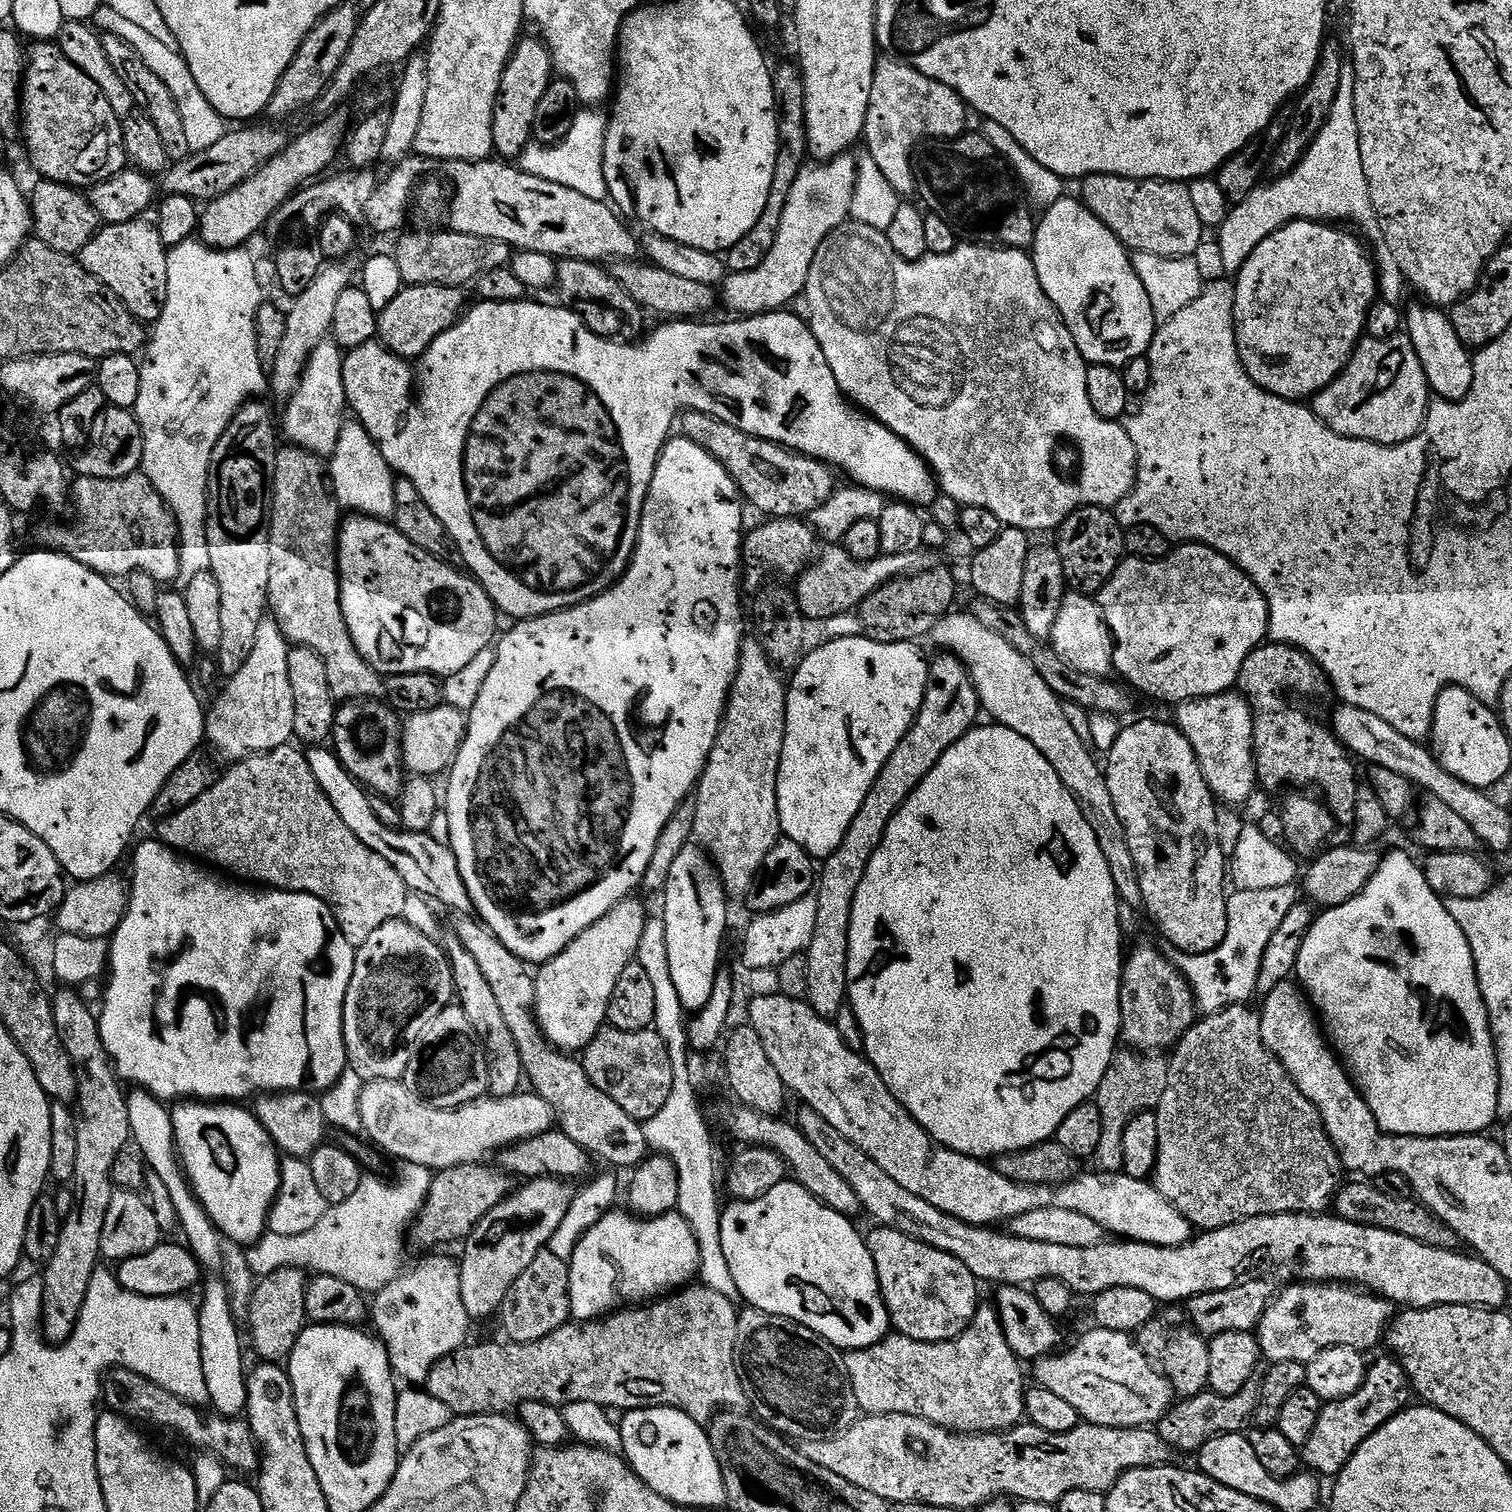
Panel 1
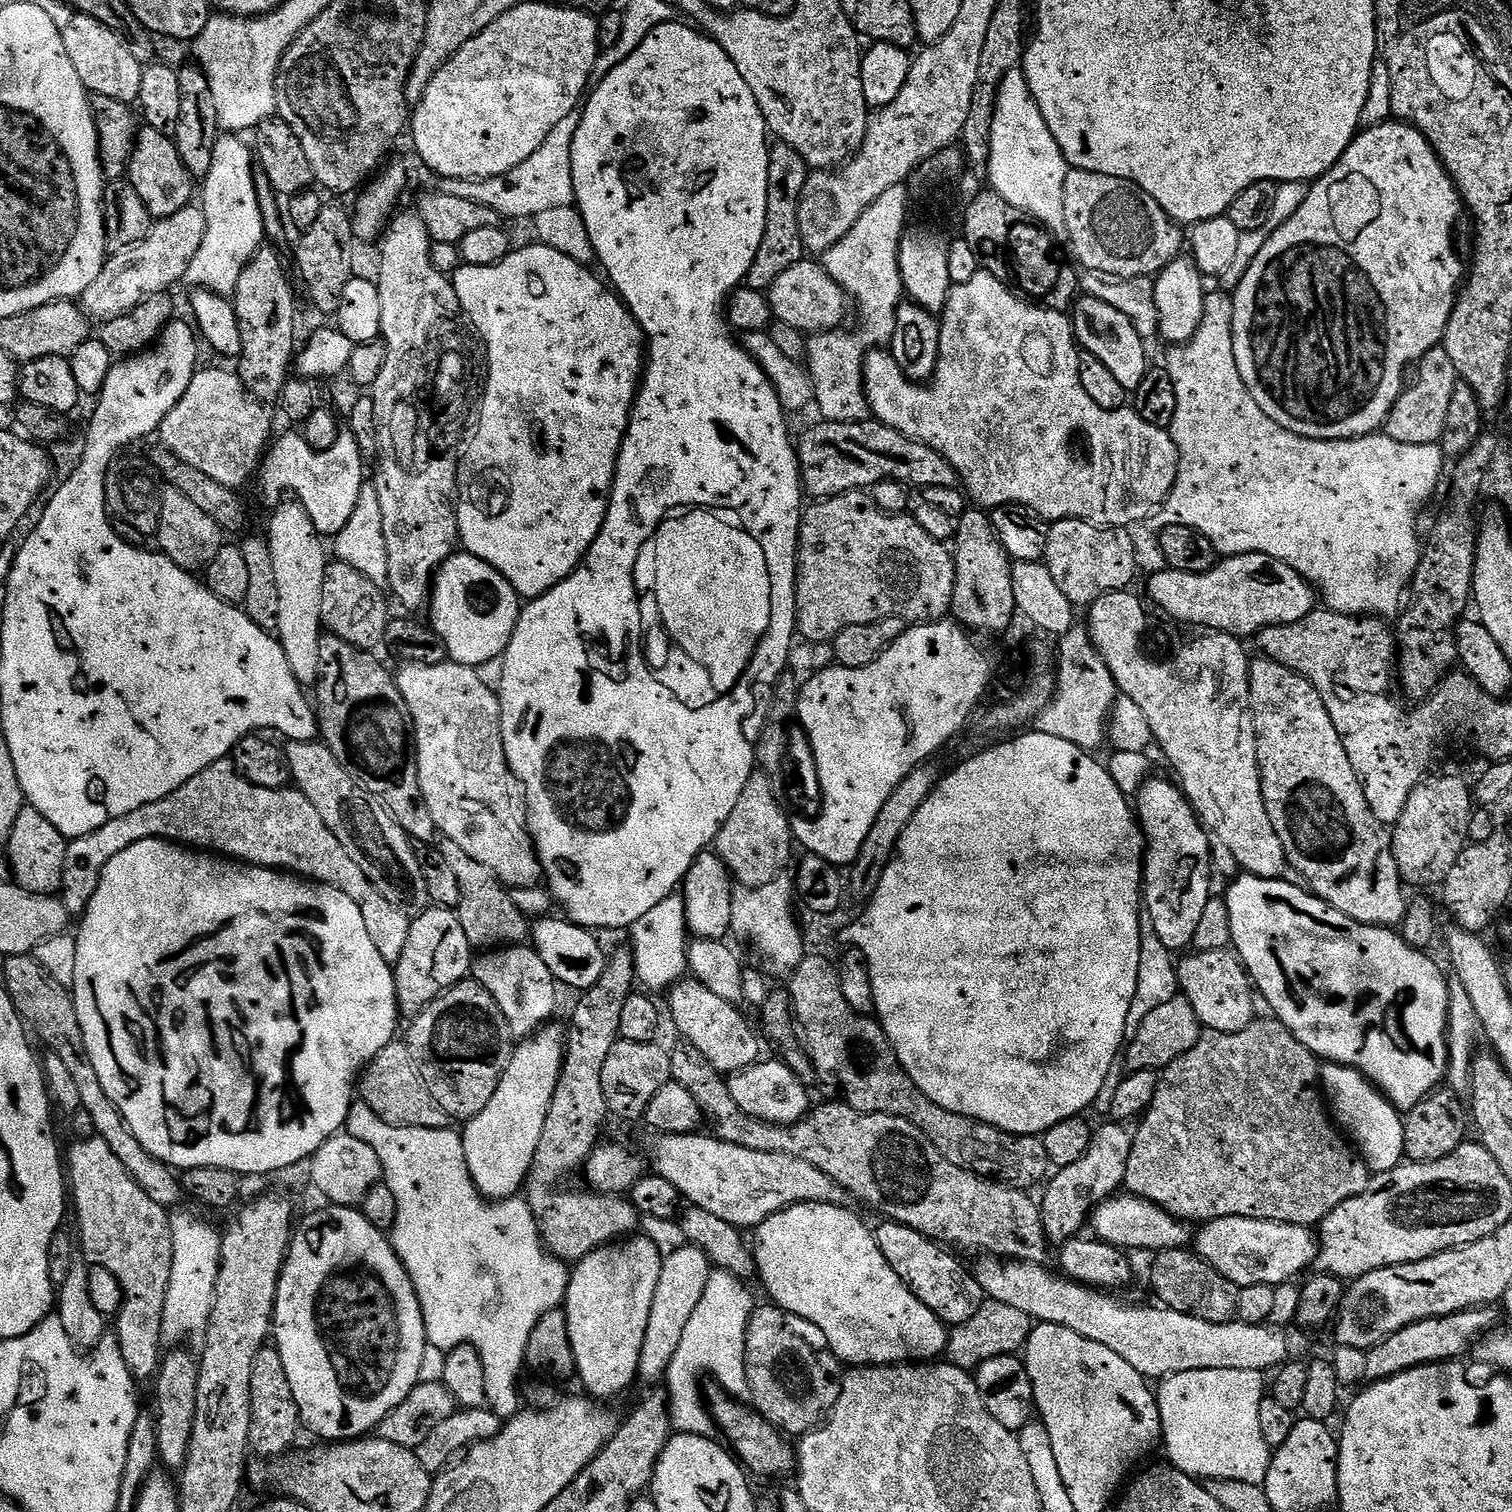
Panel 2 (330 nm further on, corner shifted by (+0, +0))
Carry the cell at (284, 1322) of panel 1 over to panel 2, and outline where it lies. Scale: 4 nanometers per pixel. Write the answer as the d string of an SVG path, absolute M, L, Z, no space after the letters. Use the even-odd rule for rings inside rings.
M265 1346L261 1348L260 1353L256 1355L256 1357L252 1360L252 1369L250 1370L250 1414L252 1415L252 1421L250 1422L250 1438L248 1439L249 1449L251 1449L251 1451L255 1453L255 1455L257 1452L257 1454L260 1456L276 1456L272 1458L283 1457L285 1453L289 1451L289 1449L287 1450L287 1448L295 1442L296 1431L301 1431L302 1425L300 1423L300 1411L298 1410L298 1406L294 1402L294 1394L290 1390L290 1382L286 1378L286 1370L282 1366L282 1358L280 1357L280 1353L276 1351L275 1347Z

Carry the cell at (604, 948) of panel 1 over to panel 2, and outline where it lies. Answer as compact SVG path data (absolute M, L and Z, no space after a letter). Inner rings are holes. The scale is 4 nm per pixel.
M552 1022L536 1035L519 1041L508 1057L508 1065L498 1082L498 1090L494 1090L494 1098L486 1102L486 1110L463 1125L464 1153L470 1178L480 1195L489 1202L513 1199L519 1193L516 1191L525 1187L528 1171L534 1162L534 1150L538 1150L538 1138L542 1138L542 1126L546 1126L546 1114L550 1110L550 1102L554 1098L554 1090L564 1065L565 1039L565 1029Z

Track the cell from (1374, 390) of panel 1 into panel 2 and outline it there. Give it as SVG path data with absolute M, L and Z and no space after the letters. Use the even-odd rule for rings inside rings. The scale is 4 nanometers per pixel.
M1441 346L1432 348L1419 361L1420 380L1409 383L1396 398L1396 405L1388 413L1386 434L1394 442L1403 444L1437 443L1446 426L1446 409L1450 407L1450 398L1454 394L1454 386L1458 382L1454 362L1450 362L1450 354Z

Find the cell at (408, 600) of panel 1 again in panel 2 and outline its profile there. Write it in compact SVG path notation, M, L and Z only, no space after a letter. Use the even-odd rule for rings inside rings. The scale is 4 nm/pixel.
M467 550L457 551L449 556L430 585L430 608L432 604L431 631L440 635L444 648L448 651L447 659L454 664L467 668L478 668L490 659L503 657L508 648L510 638L514 634L514 626L520 617L522 597L516 593L514 586L494 566L490 566L482 558L473 556Z

